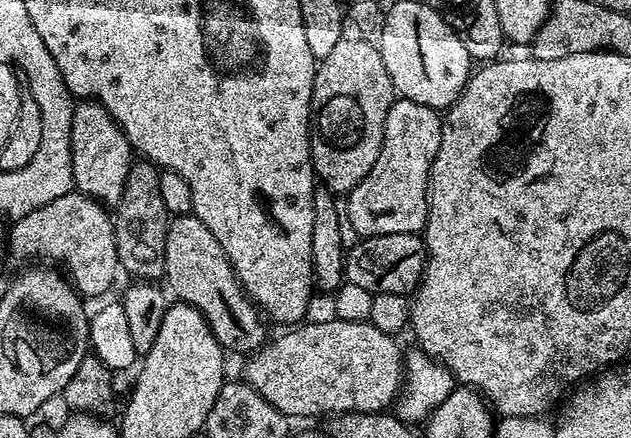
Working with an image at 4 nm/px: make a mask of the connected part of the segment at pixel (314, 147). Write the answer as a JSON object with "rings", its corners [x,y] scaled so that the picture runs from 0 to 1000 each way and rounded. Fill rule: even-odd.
{"rings":[[[531,96],[525,123],[502,148],[490,331],[501,409],[529,443],[552,443],[594,379],[607,333],[613,251],[626,226],[620,169],[607,151],[604,112],[588,96]],[[542,438],[542,441],[540,441]]]}

